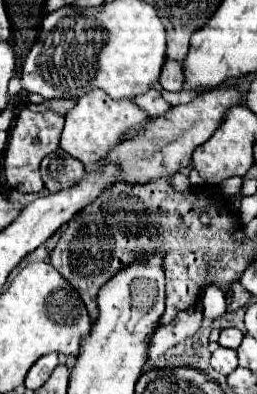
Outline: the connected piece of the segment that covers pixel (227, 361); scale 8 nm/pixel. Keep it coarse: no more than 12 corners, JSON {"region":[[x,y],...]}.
{"region":[[218,348],[210,366],[220,374],[230,374],[238,366],[236,350]]}

